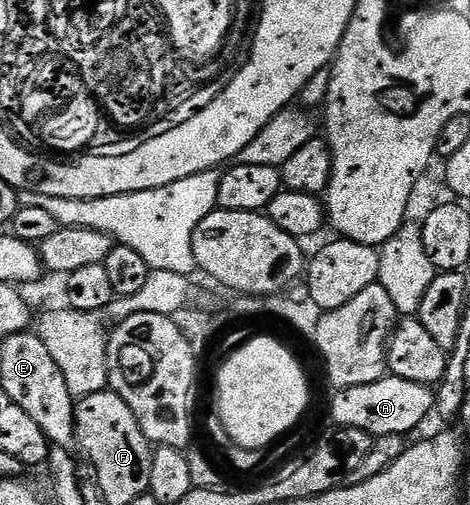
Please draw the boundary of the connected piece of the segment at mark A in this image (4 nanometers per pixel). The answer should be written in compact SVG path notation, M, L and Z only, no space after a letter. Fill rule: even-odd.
M390 374L382 380L369 382L365 386L341 388L331 400L331 416L340 428L365 430L373 438L397 434L407 436L414 427L435 407L436 393L428 385L409 382Z

